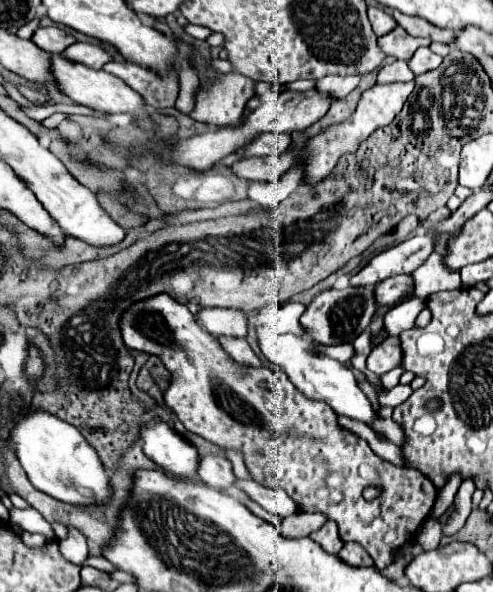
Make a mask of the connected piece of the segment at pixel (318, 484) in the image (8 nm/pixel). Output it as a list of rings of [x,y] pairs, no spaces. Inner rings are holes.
[[[157,294],[149,300],[135,302],[121,320],[121,334],[131,350],[147,352],[153,356],[159,356],[165,368],[171,374],[171,386],[165,392],[165,404],[179,416],[183,426],[221,446],[221,448],[235,448],[243,452],[245,466],[251,474],[251,480],[265,488],[279,488],[285,490],[297,504],[301,512],[321,512],[327,516],[327,520],[337,522],[339,536],[343,542],[357,542],[361,544],[369,556],[375,560],[377,570],[385,570],[395,558],[393,550],[399,550],[409,542],[419,526],[427,520],[435,498],[437,488],[417,470],[395,466],[383,458],[379,458],[367,442],[363,442],[359,436],[339,428],[337,414],[319,400],[309,400],[303,396],[287,378],[285,372],[275,372],[271,368],[245,368],[237,364],[219,344],[217,338],[213,338],[207,330],[203,330],[195,316],[173,300],[167,294]],[[317,456],[323,456],[327,460],[327,466],[321,466],[315,462]],[[365,468],[371,468],[369,474],[365,474]],[[333,470],[341,470],[345,474],[345,484],[341,488],[329,488],[327,476]],[[367,486],[381,488],[381,494],[367,502],[361,494]]]

